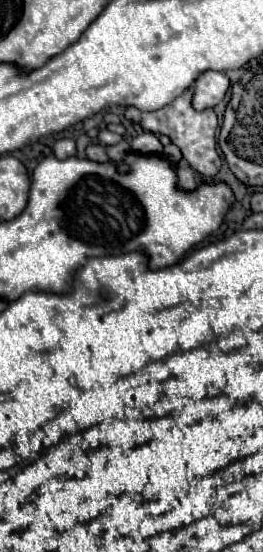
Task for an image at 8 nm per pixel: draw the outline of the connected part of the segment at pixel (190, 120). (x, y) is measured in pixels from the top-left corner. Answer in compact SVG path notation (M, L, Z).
M189 87L187 91L183 91L183 95L179 95L173 103L169 103L167 107L161 107L157 111L139 111L137 107L127 107L125 109L125 117L133 123L139 123L143 129L151 131L151 133L163 133L167 135L183 153L183 159L189 161L189 165L201 173L203 177L215 177L215 173L221 167L221 159L217 155L217 113L213 109L203 109L197 111L191 103L193 99L193 87Z

